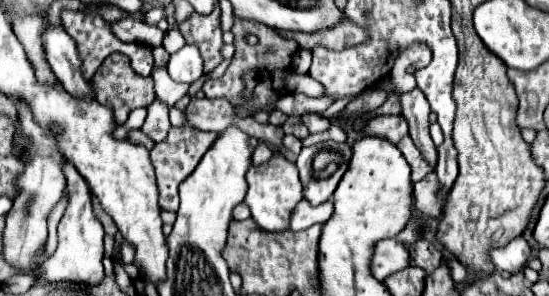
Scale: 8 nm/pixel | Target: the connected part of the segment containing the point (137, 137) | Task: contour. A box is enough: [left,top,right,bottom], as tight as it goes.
[128,130,155,150]

